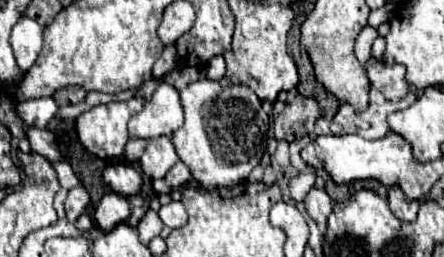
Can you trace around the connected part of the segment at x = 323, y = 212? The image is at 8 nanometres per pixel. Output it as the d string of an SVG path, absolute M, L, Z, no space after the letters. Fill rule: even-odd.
M314 187L314 189L310 189L310 193L306 195L304 205L306 205L308 215L318 223L320 229L324 229L324 227L326 227L326 219L328 219L330 211L332 211L332 199L328 197L328 193Z

